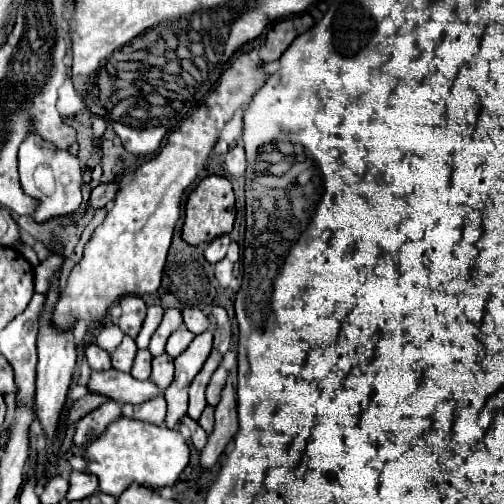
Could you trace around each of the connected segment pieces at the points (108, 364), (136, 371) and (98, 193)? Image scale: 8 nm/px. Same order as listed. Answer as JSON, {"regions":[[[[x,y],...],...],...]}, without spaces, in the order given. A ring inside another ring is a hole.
{"regions":[[[[88,345],[86,349],[86,359],[88,359],[88,365],[92,371],[106,371],[106,369],[112,369],[112,359],[110,355],[100,349],[98,345]]],[[[148,349],[136,353],[134,367],[132,367],[130,373],[132,373],[132,377],[136,377],[136,379],[140,379],[140,381],[144,381],[144,379],[150,377],[150,373],[152,373],[152,355],[150,355]]],[[[118,183],[98,185],[96,189],[92,189],[92,193],[90,193],[90,201],[88,201],[88,209],[102,209],[102,207],[110,205],[110,201],[114,199],[116,189],[118,189]]]]}

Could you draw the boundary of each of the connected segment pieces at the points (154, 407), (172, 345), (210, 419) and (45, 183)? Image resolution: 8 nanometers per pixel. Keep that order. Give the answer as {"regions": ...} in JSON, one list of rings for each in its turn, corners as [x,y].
{"regions":[[[[150,399],[142,405],[122,405],[122,415],[130,419],[148,421],[154,425],[164,425],[166,421],[166,403],[164,399]]],[[[180,327],[178,331],[174,331],[170,337],[168,337],[168,343],[166,343],[166,353],[172,355],[172,357],[178,357],[182,351],[186,351],[186,347],[192,343],[196,335],[192,335],[192,331],[188,331],[186,327]]],[[[208,405],[208,407],[202,411],[198,423],[204,427],[206,433],[212,433],[212,427],[214,427],[214,407],[212,407],[212,405]]],[[[28,135],[28,139],[20,145],[18,153],[18,167],[20,167],[20,183],[24,185],[24,191],[36,199],[40,199],[40,207],[34,211],[34,221],[50,221],[68,213],[74,213],[80,203],[80,187],[82,187],[82,175],[80,175],[80,163],[78,157],[72,157],[68,151],[60,151],[40,139],[38,135]]]]}

